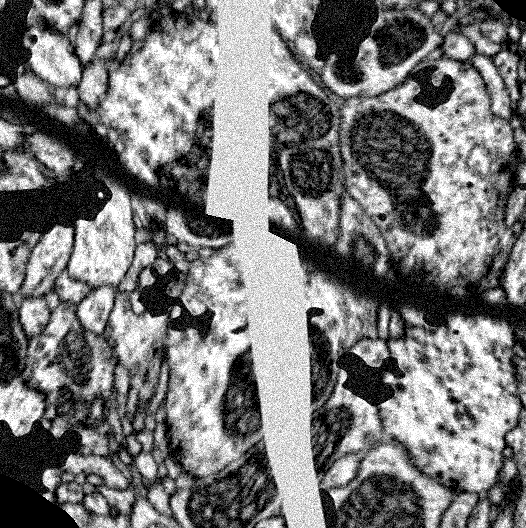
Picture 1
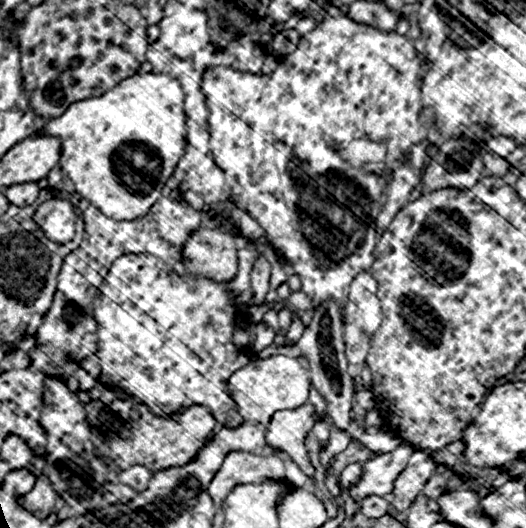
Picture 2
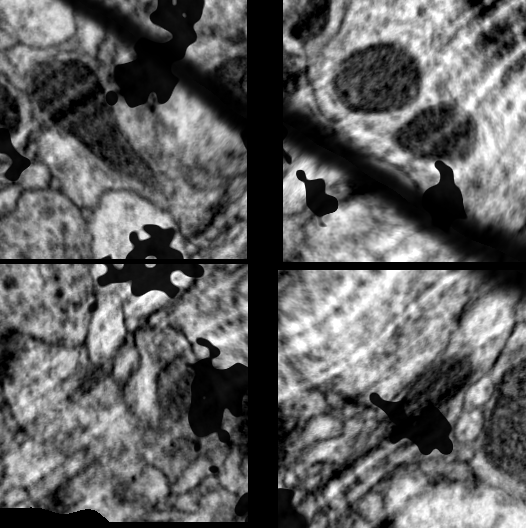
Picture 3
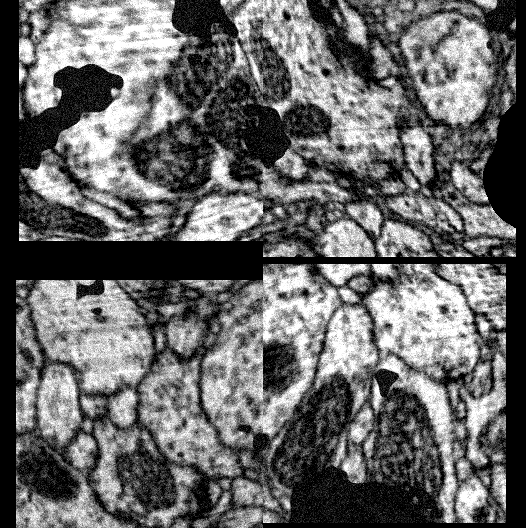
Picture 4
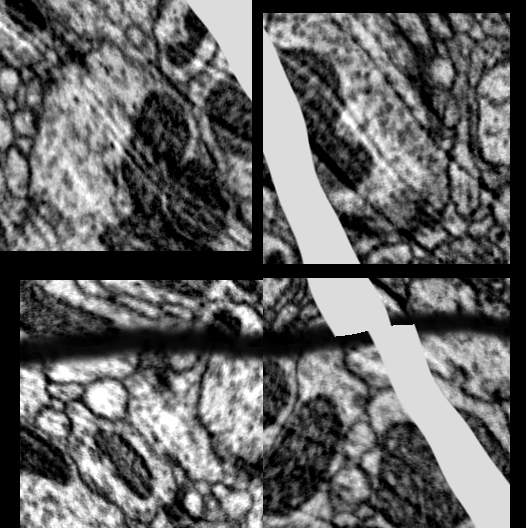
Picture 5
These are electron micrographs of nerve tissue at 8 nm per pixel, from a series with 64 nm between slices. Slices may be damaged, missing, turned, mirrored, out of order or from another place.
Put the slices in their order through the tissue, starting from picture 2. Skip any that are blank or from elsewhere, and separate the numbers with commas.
2, 3, 4, 5, 1

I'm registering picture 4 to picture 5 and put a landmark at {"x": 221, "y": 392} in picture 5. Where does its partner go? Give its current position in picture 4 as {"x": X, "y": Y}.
{"x": 227, "y": 387}

